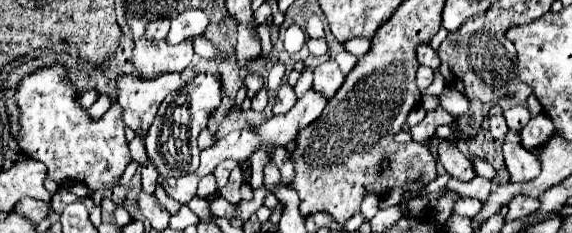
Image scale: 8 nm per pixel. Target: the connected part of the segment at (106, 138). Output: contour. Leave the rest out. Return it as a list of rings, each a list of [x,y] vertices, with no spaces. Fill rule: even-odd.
[[[61,65],[45,67],[25,77],[17,89],[17,103],[21,109],[19,147],[27,157],[47,165],[47,179],[53,179],[59,185],[65,179],[75,179],[85,183],[91,191],[119,185],[125,167],[131,163],[121,119],[123,109],[119,103],[111,105],[99,121],[89,119],[87,111],[79,107],[73,83]]]

